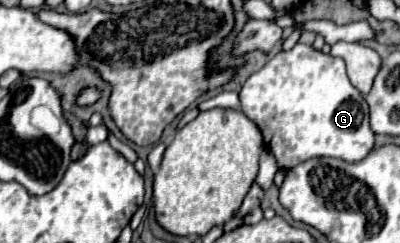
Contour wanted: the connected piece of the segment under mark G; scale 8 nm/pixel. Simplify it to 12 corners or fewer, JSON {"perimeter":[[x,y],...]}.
{"perimeter":[[296,43],[252,73],[242,113],[290,171],[374,147],[342,59]]}

